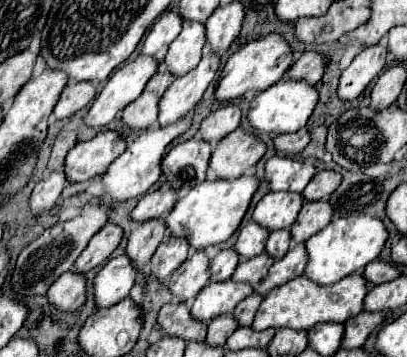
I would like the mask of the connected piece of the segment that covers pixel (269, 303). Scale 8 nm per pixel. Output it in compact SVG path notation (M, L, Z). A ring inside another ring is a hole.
M354 272L346 278L342 278L336 284L330 286L318 286L316 282L310 282L310 278L298 276L282 286L276 286L270 290L262 302L262 306L256 312L254 330L266 330L266 328L294 328L294 330L308 330L310 326L316 326L318 322L314 320L302 320L302 318L354 318L364 310L364 298L368 294L368 280L360 274ZM294 320L300 320L302 324L290 324Z

